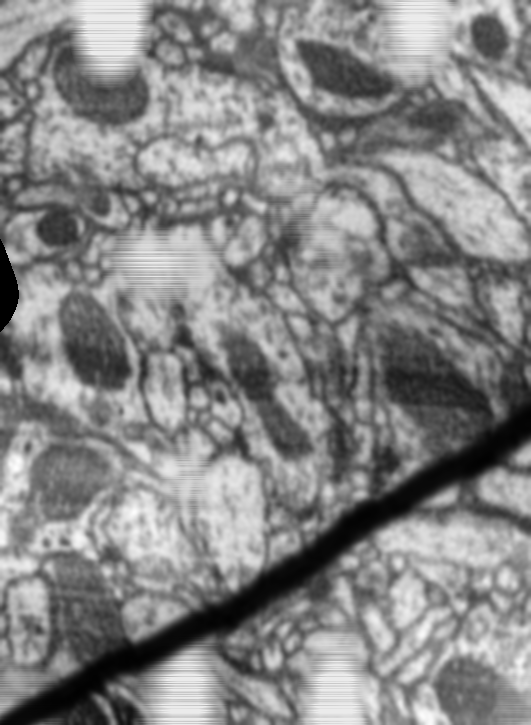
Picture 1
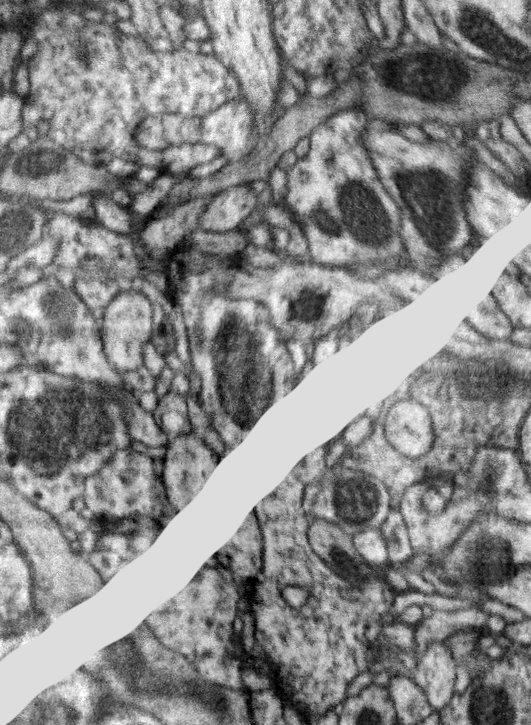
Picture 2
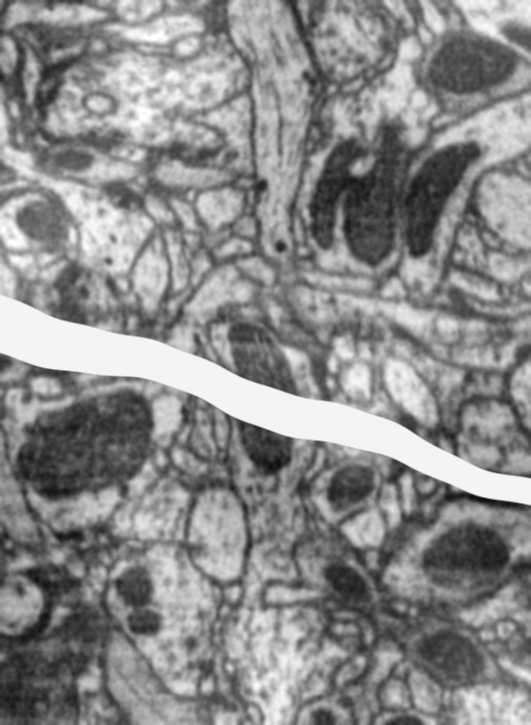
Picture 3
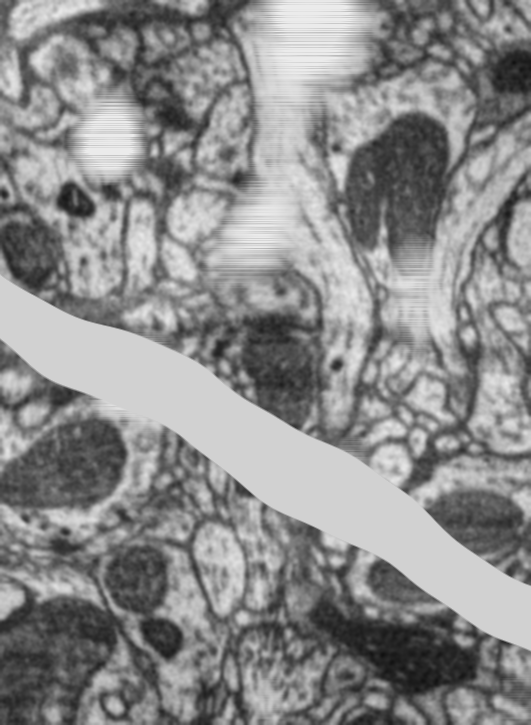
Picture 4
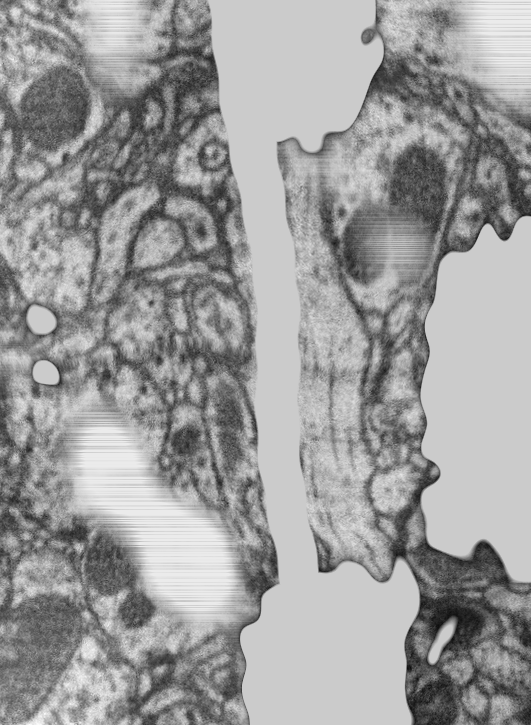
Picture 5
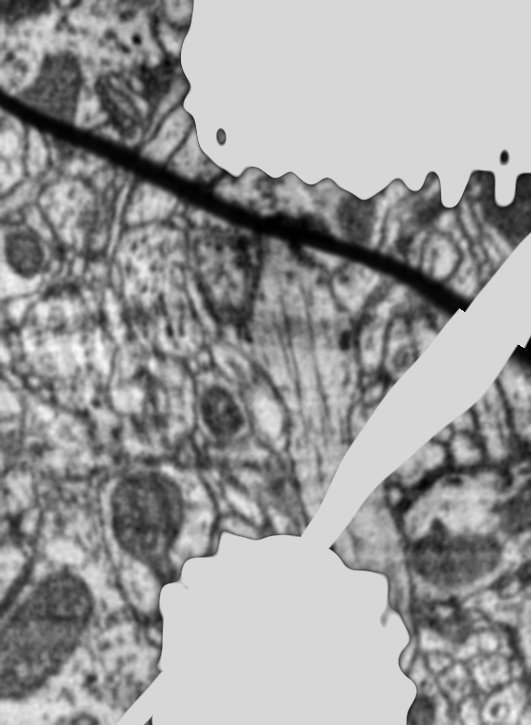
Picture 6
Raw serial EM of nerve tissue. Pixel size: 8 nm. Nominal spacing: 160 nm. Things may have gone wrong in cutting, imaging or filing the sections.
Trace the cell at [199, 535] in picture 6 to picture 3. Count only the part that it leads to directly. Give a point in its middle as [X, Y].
[163, 604]

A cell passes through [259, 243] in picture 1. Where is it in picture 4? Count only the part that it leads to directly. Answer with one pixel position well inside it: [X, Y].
[193, 216]

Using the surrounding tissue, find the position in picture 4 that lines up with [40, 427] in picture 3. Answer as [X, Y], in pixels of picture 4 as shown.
[4, 461]

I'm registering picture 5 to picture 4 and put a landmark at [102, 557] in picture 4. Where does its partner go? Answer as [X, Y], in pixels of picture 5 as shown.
[90, 548]

